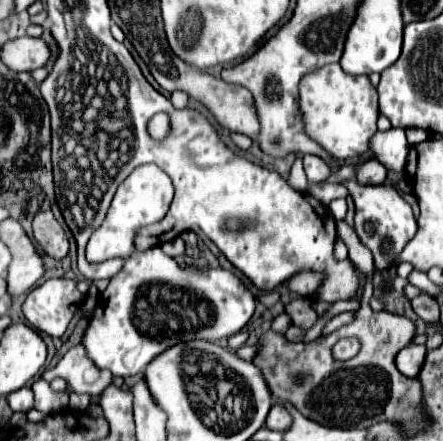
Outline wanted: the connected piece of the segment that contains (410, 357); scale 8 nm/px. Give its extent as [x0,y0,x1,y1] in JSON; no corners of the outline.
[395,343,427,377]

